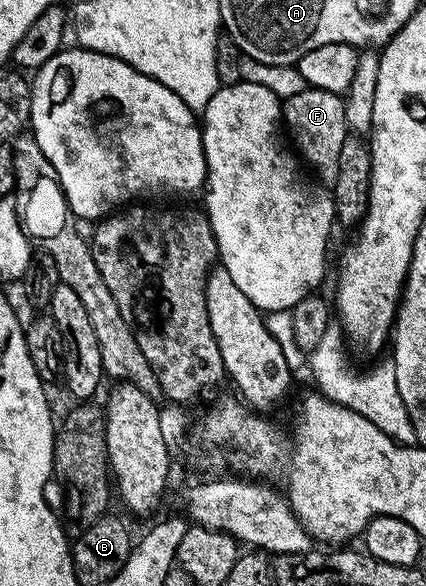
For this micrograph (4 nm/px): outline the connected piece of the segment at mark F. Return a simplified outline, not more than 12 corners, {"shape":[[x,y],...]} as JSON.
{"shape":[[307,86],[282,100],[302,162],[335,183],[349,135],[344,96]]}

